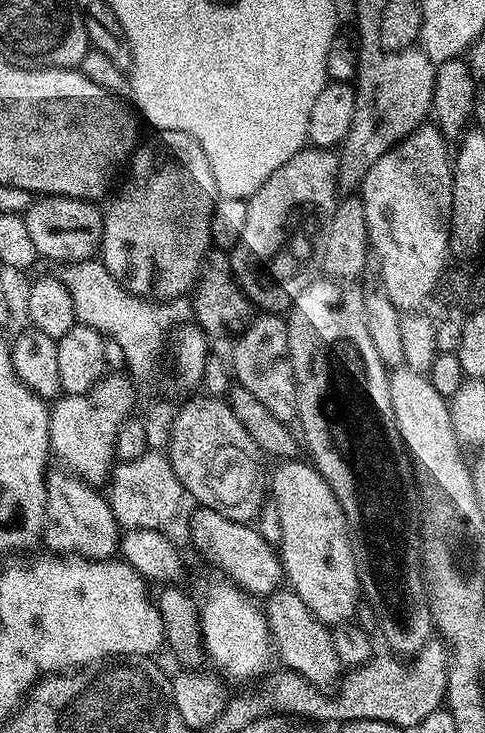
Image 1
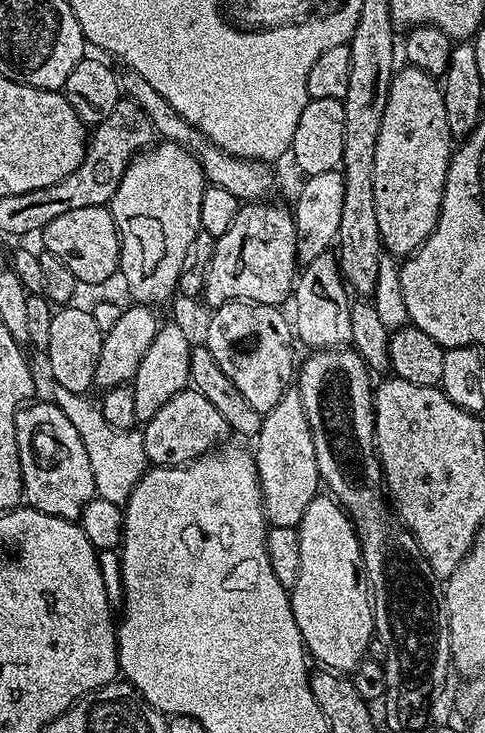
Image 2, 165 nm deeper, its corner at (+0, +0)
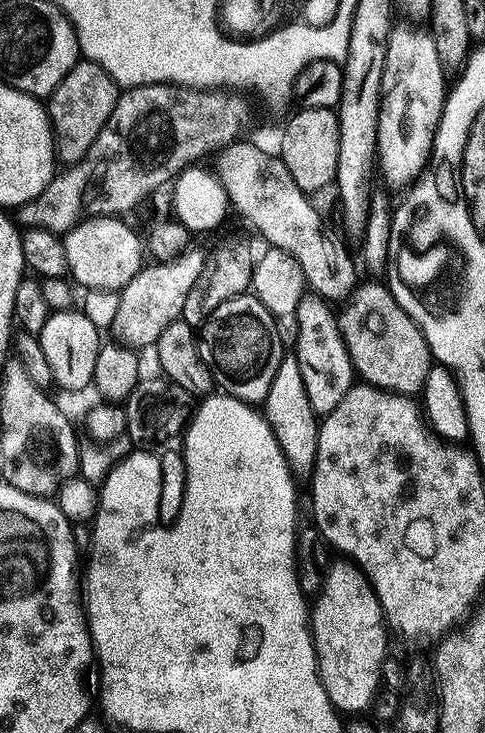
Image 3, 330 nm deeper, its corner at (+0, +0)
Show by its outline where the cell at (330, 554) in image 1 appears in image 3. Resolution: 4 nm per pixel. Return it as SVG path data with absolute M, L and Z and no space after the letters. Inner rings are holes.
M351 562L333 563L328 569L328 581L324 583L324 591L315 597L310 608L310 627L312 641L316 647L316 661L322 678L322 686L326 686L326 694L330 702L341 714L347 712L364 712L373 707L376 697L381 691L380 675L384 672L384 659L388 656L388 636L390 629L384 618L384 611L364 576L364 571Z

